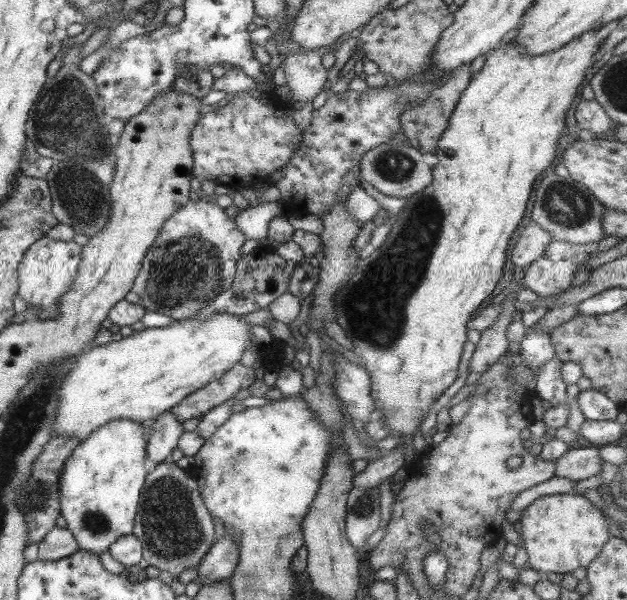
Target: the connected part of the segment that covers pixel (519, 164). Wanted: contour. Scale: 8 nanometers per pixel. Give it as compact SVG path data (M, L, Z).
M594 29L581 34L579 37L574 37L562 48L538 56L523 53L517 42L508 36L500 47L489 53L482 69L471 79L466 90L462 91L462 96L458 99L455 110L451 114L448 126L438 141L434 153L438 156L439 162L432 168L432 183L425 190L407 199L406 207L399 212L395 219L400 224L396 224L395 221L391 223L392 228L384 244L374 250L367 259L358 260L357 270L353 277L340 288L335 296L335 322L342 330L346 330L346 334L354 343L353 351L366 361L364 368L371 376L371 397L375 402L375 410L373 410L375 418L380 420L383 426L386 423L386 426L392 430L390 436L400 436L400 443L402 443L402 437L406 434L415 434L420 428L421 422L428 415L431 408L430 404L436 402L458 376L460 357L464 352L464 344L467 341L466 332L469 330L467 323L486 304L487 298L496 288L497 282L502 276L502 268L508 260L508 256L506 256L508 242L510 242L512 233L518 228L526 214L532 186L534 186L536 178L556 158L558 143L566 126L566 115L574 102L574 98L576 98L579 86L585 81L587 74L591 74L591 70L596 69L601 62L595 60L595 57L599 54L605 38L598 38L598 32L598 29Z

